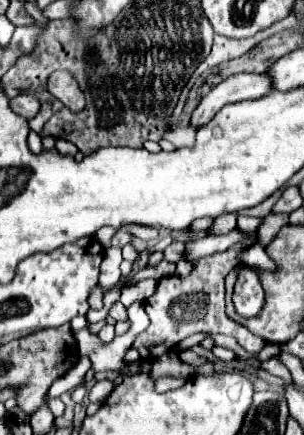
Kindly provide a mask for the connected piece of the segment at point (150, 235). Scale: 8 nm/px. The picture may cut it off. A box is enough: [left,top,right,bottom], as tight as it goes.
[124,225,158,241]

